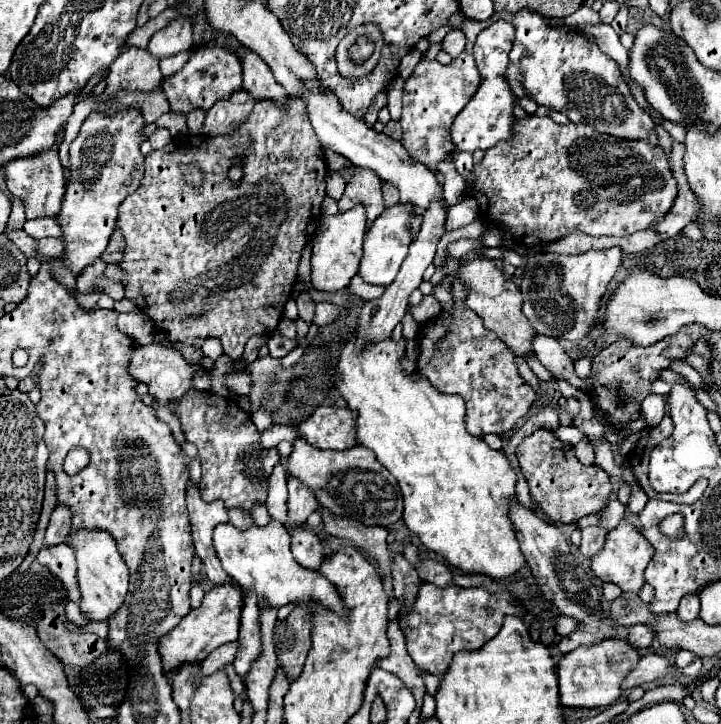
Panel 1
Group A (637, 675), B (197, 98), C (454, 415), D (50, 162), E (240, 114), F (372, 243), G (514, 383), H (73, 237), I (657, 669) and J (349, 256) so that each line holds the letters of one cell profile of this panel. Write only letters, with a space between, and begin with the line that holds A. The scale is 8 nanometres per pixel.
A I
B
C
D
E
F
G
H
J

